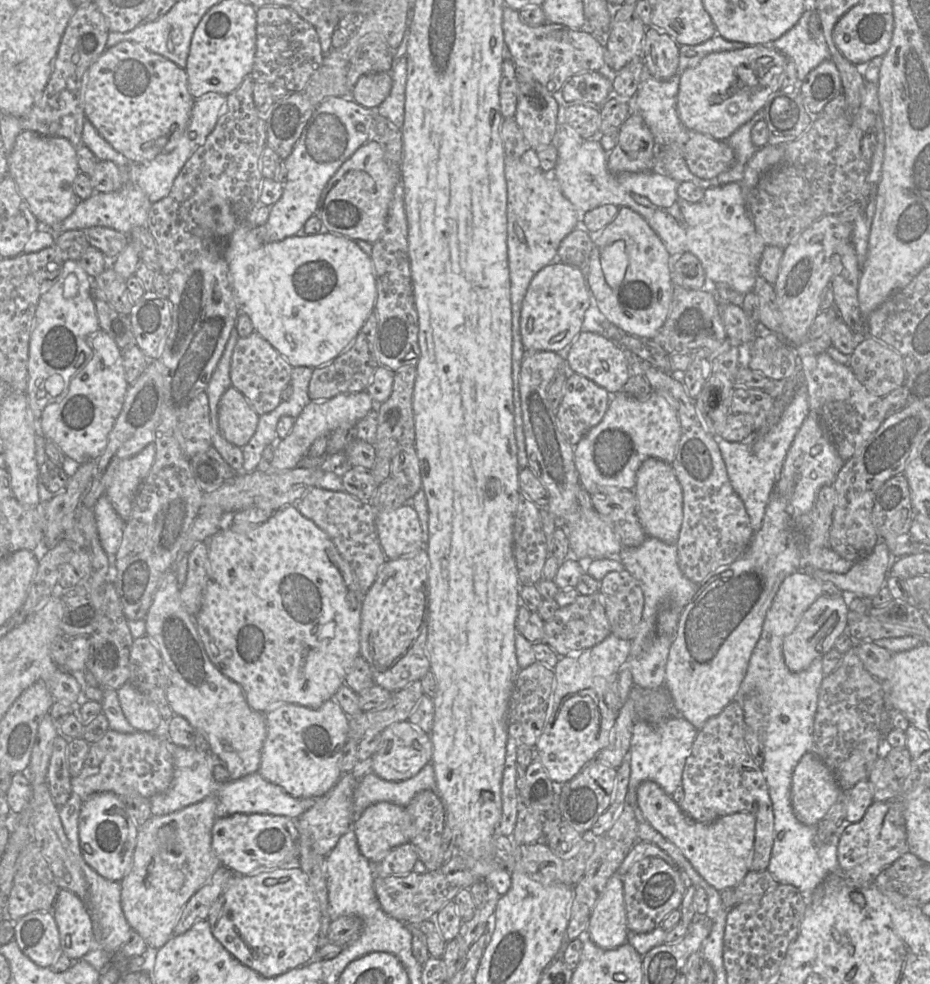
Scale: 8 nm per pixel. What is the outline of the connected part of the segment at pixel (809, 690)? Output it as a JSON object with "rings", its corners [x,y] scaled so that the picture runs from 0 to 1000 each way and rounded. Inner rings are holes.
{"rings":[[[857,579],[846,585],[840,592],[830,615],[822,629],[818,646],[808,666],[802,686],[797,694],[795,703],[788,713],[797,713],[806,704],[816,704],[825,717],[825,738],[822,751],[822,771],[818,777],[819,786],[826,798],[827,809],[832,825],[832,856],[825,885],[840,898],[849,898],[870,915],[877,902],[888,891],[902,886],[900,875],[900,860],[903,850],[896,848],[890,855],[883,857],[878,852],[878,839],[861,836],[852,822],[851,802],[855,779],[867,765],[873,762],[875,731],[880,716],[882,696],[886,689],[883,670],[875,670],[871,677],[861,683],[855,684],[847,680],[841,666],[841,653],[858,635],[867,620],[885,605],[883,591],[863,579]]]}

